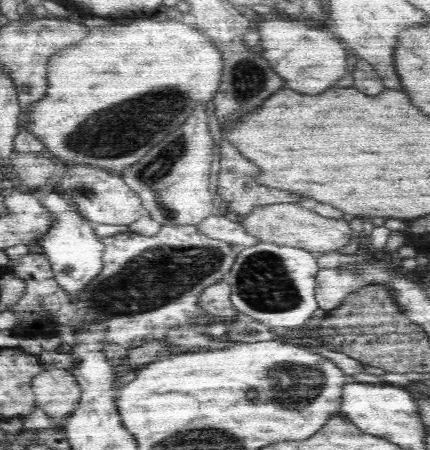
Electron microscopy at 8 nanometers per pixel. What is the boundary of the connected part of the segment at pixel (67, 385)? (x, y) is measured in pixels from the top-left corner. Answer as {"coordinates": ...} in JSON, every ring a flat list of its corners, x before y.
{"coordinates":[[44,365,41,374,35,374,31,388,35,403,51,418,56,428,63,428,66,418,75,410,81,396,81,387,67,369]]}

